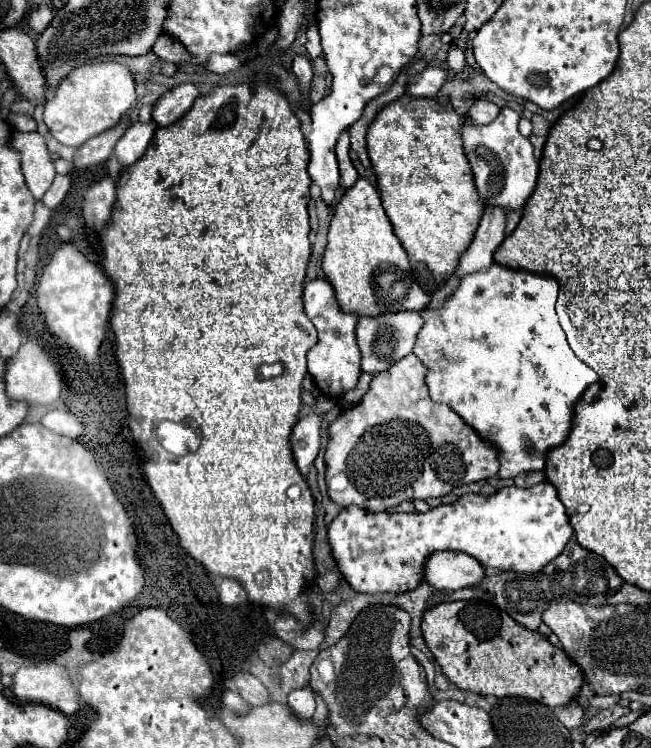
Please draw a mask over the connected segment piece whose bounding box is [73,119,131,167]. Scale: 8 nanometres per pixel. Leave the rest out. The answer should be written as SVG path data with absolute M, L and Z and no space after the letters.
M121 119L121 123L117 123L115 127L87 139L87 143L83 143L83 147L79 147L75 153L75 161L73 161L75 167L91 167L91 165L105 163L113 153L115 143L127 131L129 125L131 125L129 119Z

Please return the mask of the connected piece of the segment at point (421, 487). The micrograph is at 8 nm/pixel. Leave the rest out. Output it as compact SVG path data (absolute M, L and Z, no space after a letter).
M411 353L405 359L391 365L373 377L365 397L339 413L327 429L327 451L325 451L325 481L329 497L341 505L357 505L369 511L387 511L397 507L401 501L411 499L435 499L447 495L453 487L489 479L499 473L499 451L493 443L481 439L451 407L433 403L425 383L427 367Z

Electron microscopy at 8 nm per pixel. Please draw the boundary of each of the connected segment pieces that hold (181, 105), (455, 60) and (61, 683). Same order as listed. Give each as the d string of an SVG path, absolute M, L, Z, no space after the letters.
M185 83L185 85L177 85L177 87L169 89L153 105L153 113L151 113L153 123L157 127L167 127L167 125L175 123L177 119L181 119L185 115L185 111L191 107L191 103L197 97L199 97L199 91L193 83Z
M451 45L451 49L447 51L447 67L449 67L449 71L457 71L459 73L465 65L467 65L465 63L465 53L459 47Z
M39 663L31 667L21 667L15 673L13 693L21 701L35 701L51 705L73 717L81 709L83 701L79 691L73 687L67 667L57 663Z

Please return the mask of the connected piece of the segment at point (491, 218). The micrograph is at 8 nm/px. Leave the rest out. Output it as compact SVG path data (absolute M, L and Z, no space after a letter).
M487 209L475 231L475 237L467 251L459 257L455 275L463 279L465 275L487 271L493 263L493 253L505 239L505 213L499 209Z

